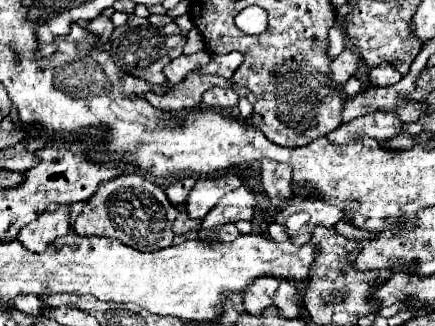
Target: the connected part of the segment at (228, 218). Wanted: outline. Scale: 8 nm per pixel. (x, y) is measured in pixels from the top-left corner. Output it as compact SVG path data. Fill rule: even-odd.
M239 186L237 190L225 194L215 208L203 218L201 228L211 230L215 226L239 220L252 220L253 218L253 192L247 186Z

